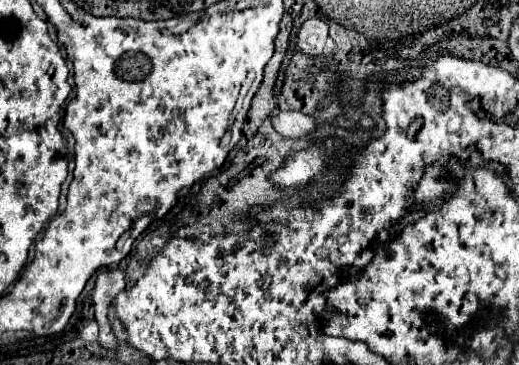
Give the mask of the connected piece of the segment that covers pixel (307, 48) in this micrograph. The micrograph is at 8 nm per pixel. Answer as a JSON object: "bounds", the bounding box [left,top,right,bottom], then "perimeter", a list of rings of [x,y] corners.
{"bounds":[297,19,329,57],"perimeter":[[[307,19],[297,33],[297,51],[307,57],[323,55],[329,25],[321,19]]]}

